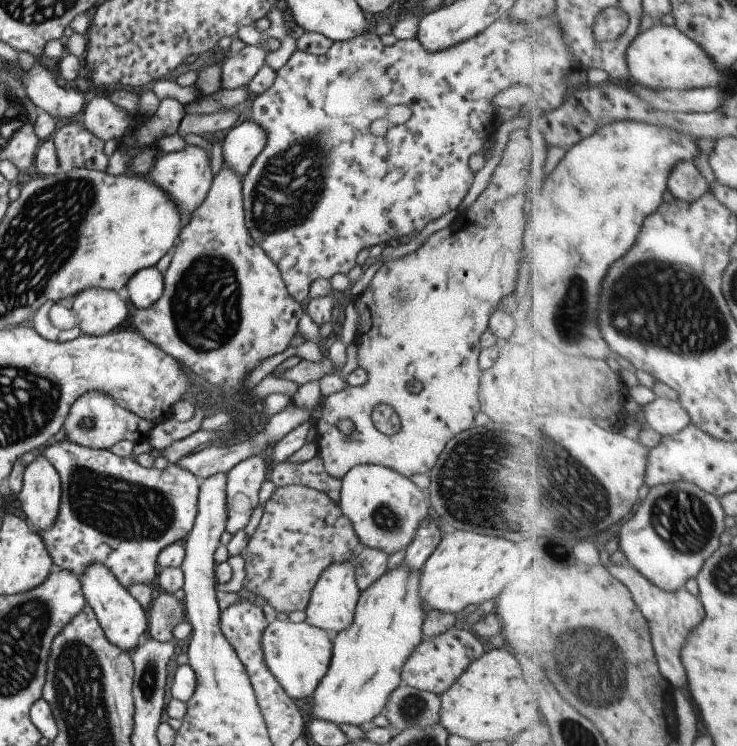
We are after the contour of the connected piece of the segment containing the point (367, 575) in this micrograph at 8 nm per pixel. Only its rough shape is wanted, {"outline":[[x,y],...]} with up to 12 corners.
{"outline":[[363,546],[352,562],[360,592],[384,572],[384,550]]}

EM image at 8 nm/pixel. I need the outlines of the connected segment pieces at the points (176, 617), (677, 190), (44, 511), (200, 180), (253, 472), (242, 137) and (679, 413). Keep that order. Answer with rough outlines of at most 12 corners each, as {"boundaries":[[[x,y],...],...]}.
{"boundaries":[[[170,592],[152,598],[148,632],[161,643],[188,620],[185,599]],[[680,160],[670,176],[676,199],[694,202],[711,189],[694,164]],[[46,458],[25,467],[16,496],[37,533],[54,526],[60,476]],[[188,145],[157,158],[149,177],[186,225],[214,174],[208,152]],[[267,454],[228,471],[228,534],[248,524],[272,466]],[[252,119],[233,126],[222,145],[222,166],[244,176],[266,132]],[[658,397],[641,408],[664,437],[693,423],[678,400]]]}

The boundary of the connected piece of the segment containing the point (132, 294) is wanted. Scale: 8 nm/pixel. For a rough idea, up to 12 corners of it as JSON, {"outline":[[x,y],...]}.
{"outline":[[156,267],[134,273],[125,297],[138,310],[150,308],[164,292]]}

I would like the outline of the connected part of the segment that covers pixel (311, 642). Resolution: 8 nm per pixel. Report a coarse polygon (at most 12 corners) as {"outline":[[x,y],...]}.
{"outline":[[278,616],[262,634],[270,674],[294,700],[328,672],[333,636]]}

